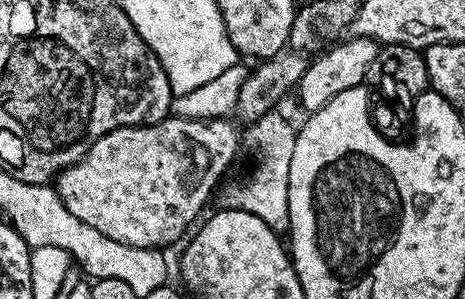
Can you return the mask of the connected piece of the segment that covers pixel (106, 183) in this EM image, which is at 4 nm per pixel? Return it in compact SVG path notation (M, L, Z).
M170 117L146 127L115 129L99 137L78 163L72 163L57 176L57 195L79 220L99 229L99 233L111 237L112 241L165 249L168 243L175 242L189 226L192 228L198 222L197 214L212 197L221 174L232 165L237 155L237 127L229 121L225 117L208 121Z

